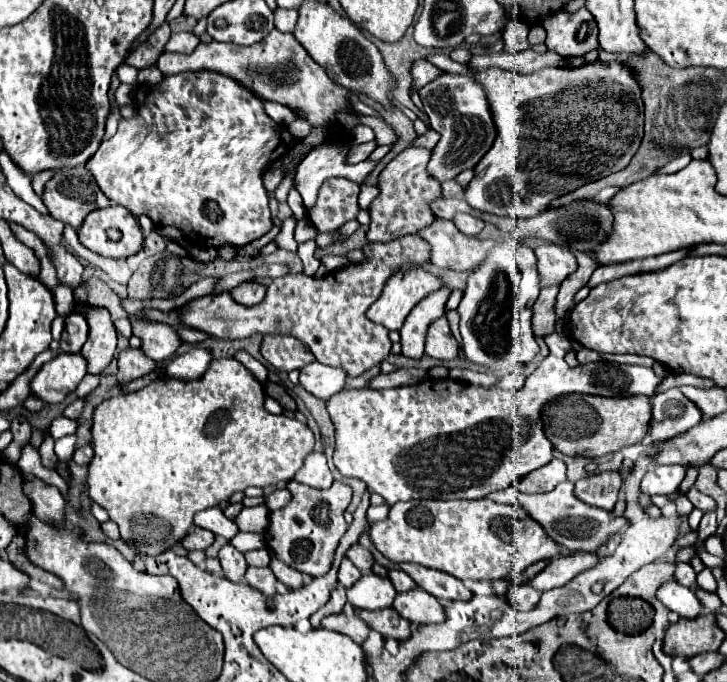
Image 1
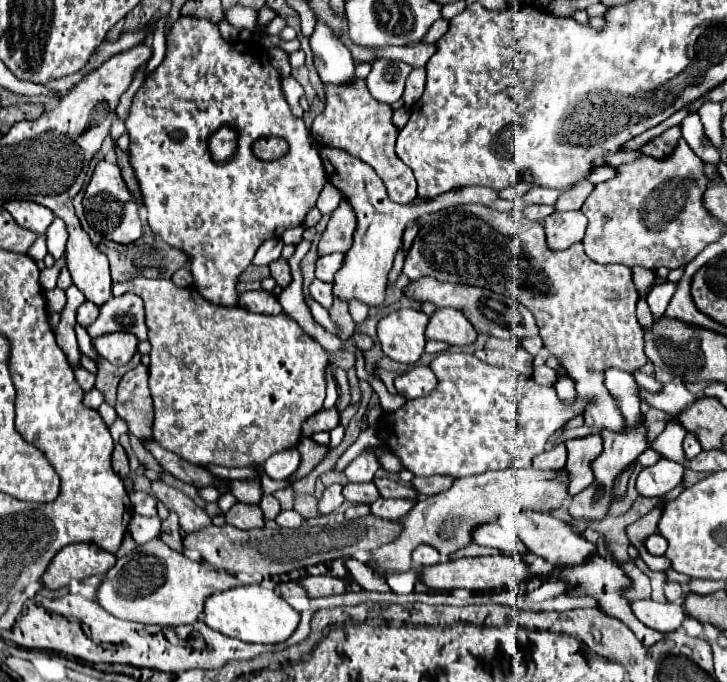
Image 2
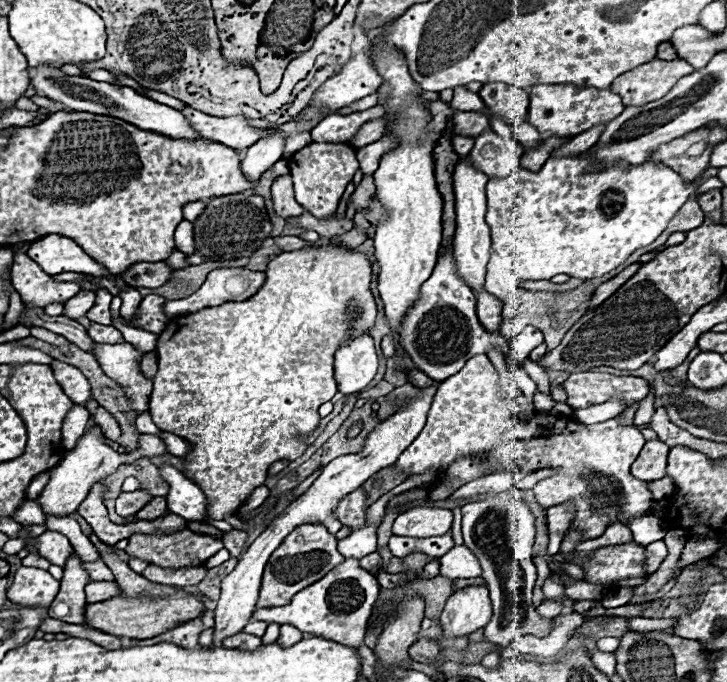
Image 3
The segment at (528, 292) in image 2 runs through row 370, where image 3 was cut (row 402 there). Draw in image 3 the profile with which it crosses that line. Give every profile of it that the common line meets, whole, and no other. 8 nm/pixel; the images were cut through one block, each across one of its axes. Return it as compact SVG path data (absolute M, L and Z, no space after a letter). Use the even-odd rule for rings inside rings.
M574 372L562 386L568 392L566 404L574 410L604 404L610 396L620 396L626 404L640 402L648 396L646 380L602 372Z

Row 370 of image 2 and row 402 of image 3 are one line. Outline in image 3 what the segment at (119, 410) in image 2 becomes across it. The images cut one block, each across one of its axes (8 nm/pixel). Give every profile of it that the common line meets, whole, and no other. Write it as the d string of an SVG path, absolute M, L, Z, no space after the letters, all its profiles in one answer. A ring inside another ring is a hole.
M128 342L120 344L96 344L96 358L102 364L106 376L118 382L132 410L138 414L148 412L148 398L152 394L152 380L140 372L142 352Z

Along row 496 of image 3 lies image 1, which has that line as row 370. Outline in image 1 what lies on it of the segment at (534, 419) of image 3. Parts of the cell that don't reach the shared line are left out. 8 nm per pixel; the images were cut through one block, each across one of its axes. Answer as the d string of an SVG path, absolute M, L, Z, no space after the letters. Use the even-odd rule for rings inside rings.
M560 334L546 338L550 354L542 364L528 376L526 386L518 392L488 390L482 386L456 382L456 380L424 380L414 386L398 386L388 390L344 390L334 394L326 402L326 410L336 426L336 450L334 466L342 476L360 478L368 490L380 494L388 506L398 500L418 498L484 498L490 492L504 490L516 480L524 478L532 470L552 460L552 444L544 436L540 410L542 406L560 394L598 394L598 396L648 396L652 398L662 378L646 366L628 366L616 362L594 362L588 366L568 368L564 356L568 352L568 340Z

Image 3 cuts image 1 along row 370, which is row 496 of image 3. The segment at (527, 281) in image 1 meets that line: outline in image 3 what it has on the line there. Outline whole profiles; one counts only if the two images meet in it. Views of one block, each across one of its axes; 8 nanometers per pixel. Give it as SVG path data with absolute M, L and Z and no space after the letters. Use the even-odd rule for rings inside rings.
M508 492L488 496L478 502L468 502L462 506L462 534L464 544L474 552L482 566L482 578L488 582L490 600L494 616L484 628L484 636L492 644L510 646L518 636L548 636L552 630L552 620L542 618L534 606L534 622L526 620L526 614L532 608L532 588L536 582L536 566L532 562L532 544L534 544L534 516L522 500L512 498Z

